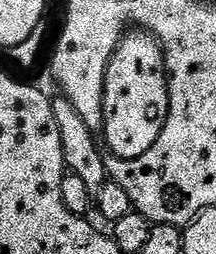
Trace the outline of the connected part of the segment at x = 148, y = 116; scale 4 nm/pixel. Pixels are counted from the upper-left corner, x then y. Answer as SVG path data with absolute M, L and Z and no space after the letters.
M130 32L110 58L102 95L103 129L115 159L132 160L146 153L163 130L170 107L165 54L153 34Z

